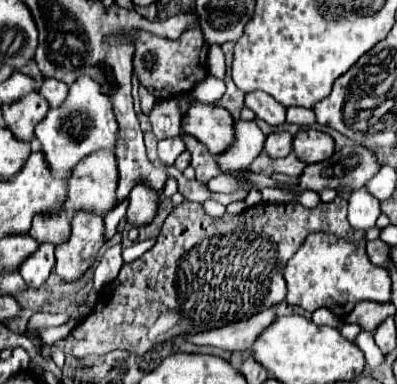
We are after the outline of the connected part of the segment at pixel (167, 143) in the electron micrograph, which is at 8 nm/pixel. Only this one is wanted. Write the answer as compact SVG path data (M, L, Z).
M173 137L173 139L163 139L157 145L157 153L163 165L173 165L173 161L177 159L179 153L185 151L185 143L181 141L181 137Z

